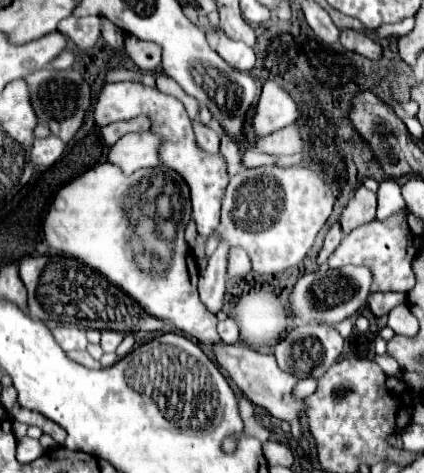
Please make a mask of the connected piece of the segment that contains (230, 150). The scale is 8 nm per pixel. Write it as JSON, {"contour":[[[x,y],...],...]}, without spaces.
{"contour":[[[219,127],[219,133],[221,133],[221,153],[223,153],[225,159],[227,159],[229,175],[235,175],[239,169],[243,169],[243,165],[241,165],[241,151],[239,151],[237,143],[233,143],[231,135],[223,133],[221,127]]]}

